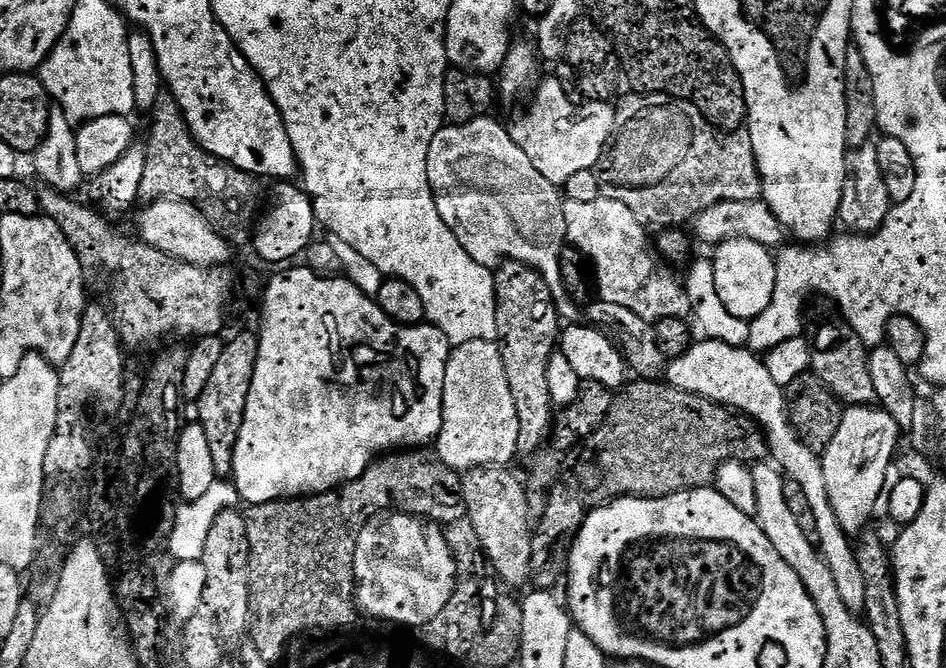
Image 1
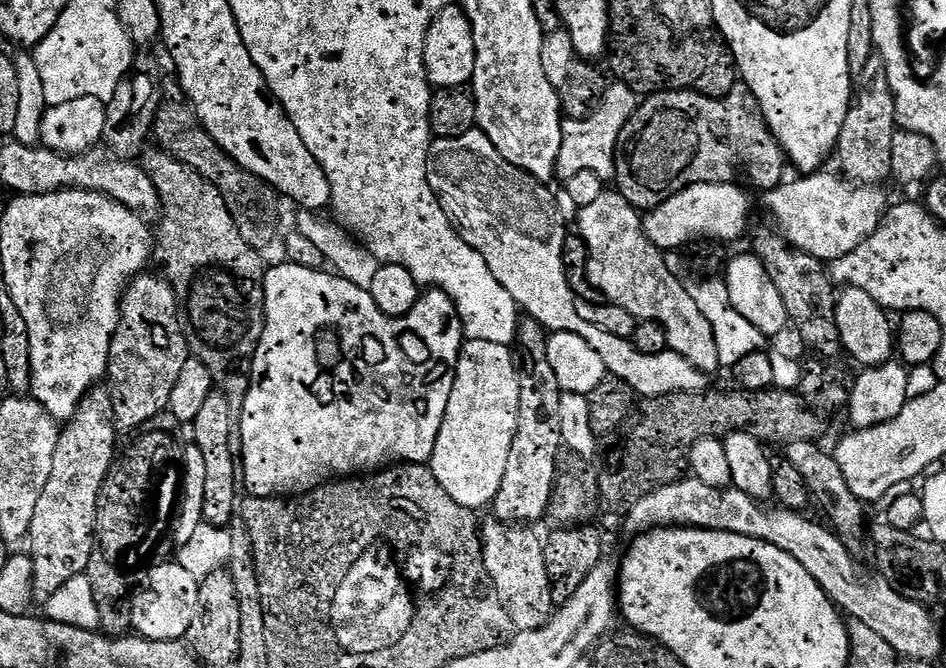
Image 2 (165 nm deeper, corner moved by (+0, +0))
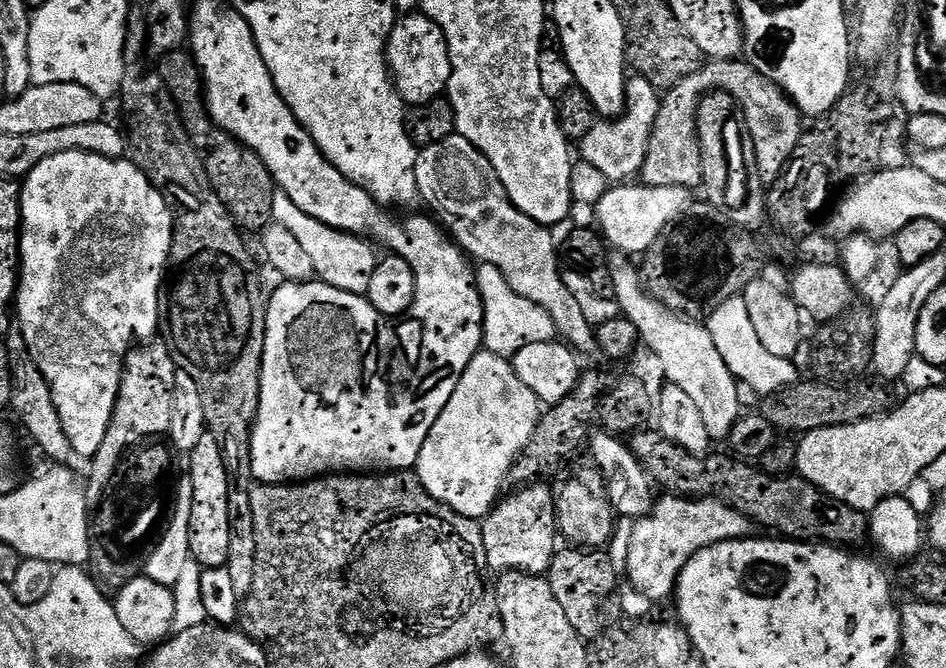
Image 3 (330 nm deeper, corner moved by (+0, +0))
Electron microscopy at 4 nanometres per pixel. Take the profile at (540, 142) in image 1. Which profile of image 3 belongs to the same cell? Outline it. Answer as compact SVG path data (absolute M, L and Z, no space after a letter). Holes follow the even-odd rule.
M633 75L628 80L628 98L624 106L624 115L598 122L594 130L586 134L586 138L579 140L579 159L590 162L590 166L595 166L601 174L606 174L609 182L628 182L639 177L654 130L654 120L658 118L661 99L661 93L653 84L646 82L646 78Z

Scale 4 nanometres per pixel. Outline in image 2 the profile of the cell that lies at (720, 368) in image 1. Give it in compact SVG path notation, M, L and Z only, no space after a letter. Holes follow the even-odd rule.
M479 128L458 134L458 138L433 139L428 151L428 181L460 237L482 254L486 266L490 266L490 274L502 282L517 309L524 311L525 308L528 311L525 313L549 333L569 332L586 338L586 342L598 350L602 362L606 362L608 375L630 382L637 397L702 392L709 387L709 377L682 354L671 350L657 356L642 354L631 340L606 334L606 330L590 326L590 322L579 316L576 295L566 282L566 270L562 270L566 229L555 194L545 181L506 162L506 158L498 154L498 146Z

